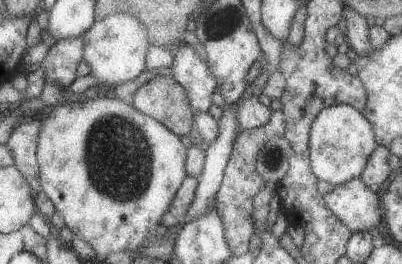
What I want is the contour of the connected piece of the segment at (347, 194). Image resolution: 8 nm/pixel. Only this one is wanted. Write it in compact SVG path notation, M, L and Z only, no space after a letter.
M354 178L346 184L336 186L329 194L324 194L324 205L353 234L374 231L383 220L381 201L362 178Z

